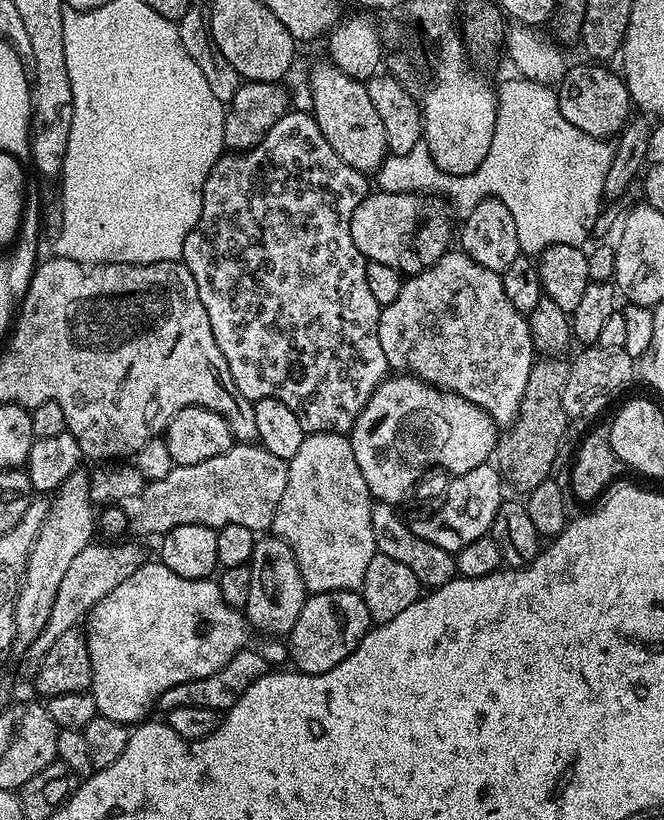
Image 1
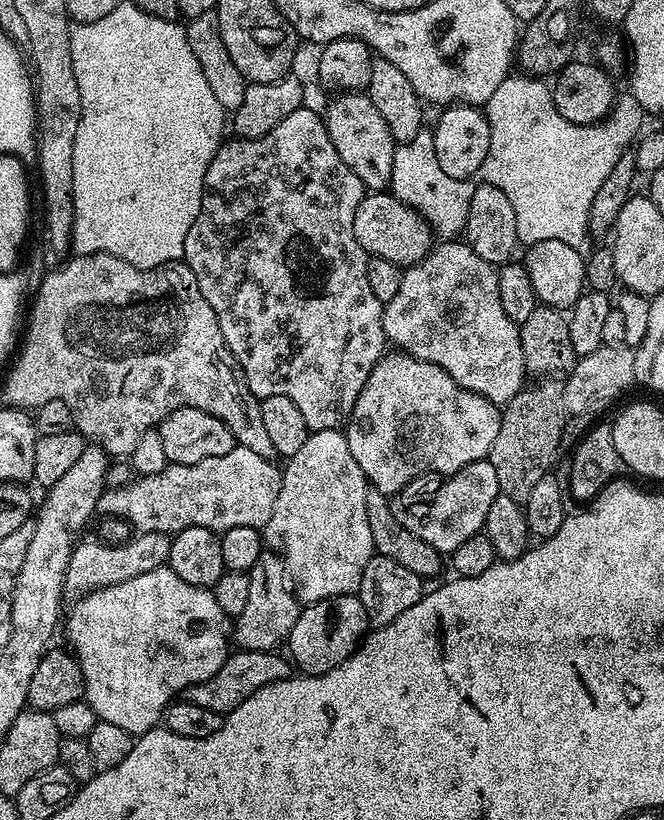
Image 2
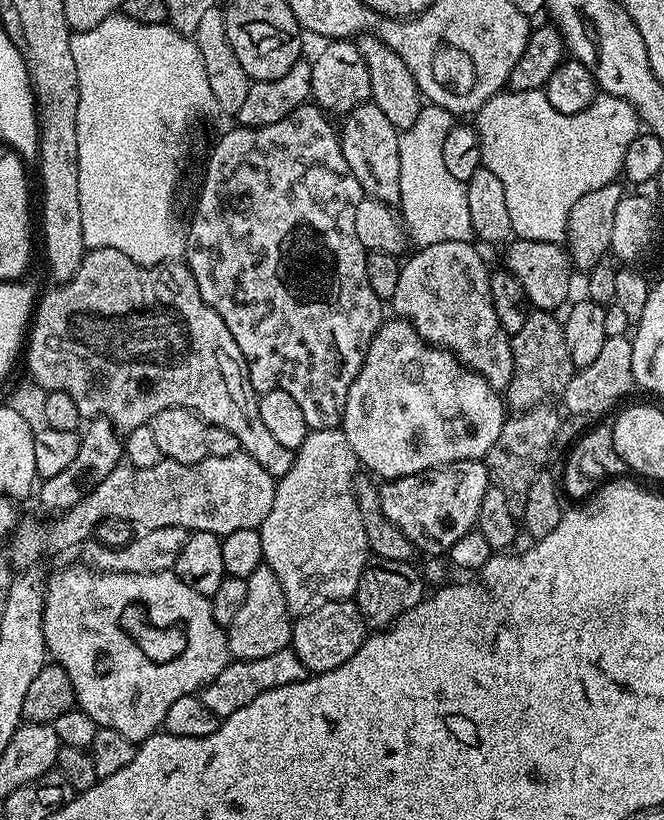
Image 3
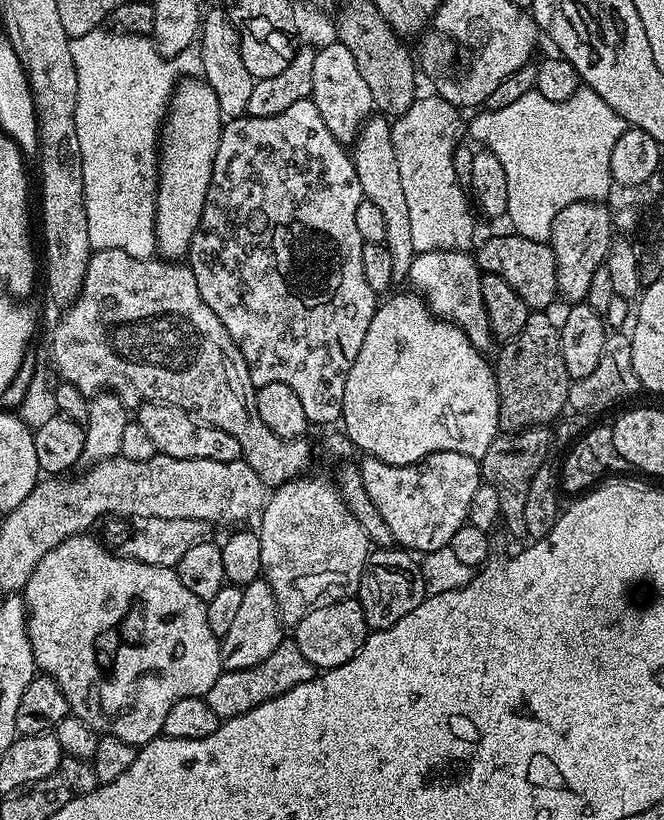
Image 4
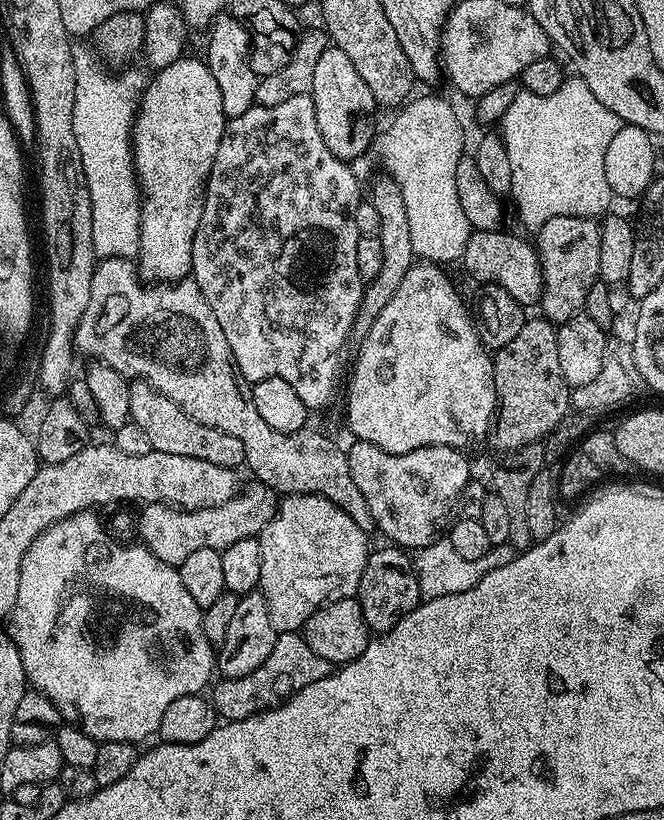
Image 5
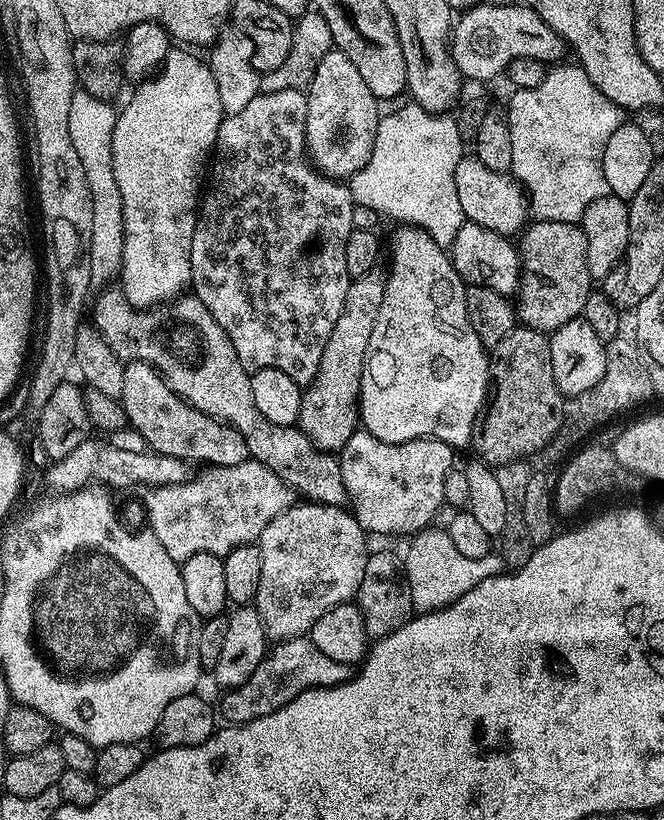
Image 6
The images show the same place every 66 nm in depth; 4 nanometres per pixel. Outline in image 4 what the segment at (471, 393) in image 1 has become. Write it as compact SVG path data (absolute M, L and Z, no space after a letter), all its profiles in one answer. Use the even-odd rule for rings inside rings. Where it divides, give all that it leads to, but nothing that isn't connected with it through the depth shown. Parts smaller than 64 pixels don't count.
M432 250L418 252L412 259L407 283L412 284L411 291L431 308L432 315L457 324L474 347L488 350L494 344L494 337L486 318L486 306L482 302L481 275L471 251Z

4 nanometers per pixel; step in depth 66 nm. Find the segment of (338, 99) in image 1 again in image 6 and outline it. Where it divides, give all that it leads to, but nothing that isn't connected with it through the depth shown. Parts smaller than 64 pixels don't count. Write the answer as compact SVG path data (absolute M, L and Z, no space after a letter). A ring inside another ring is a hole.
M380 266L370 270L365 276L353 279L346 296L346 306L334 326L334 334L328 339L326 350L323 351L320 373L303 389L298 427L324 452L339 453L358 429L360 383L370 334L374 334L378 310L382 310L382 298L386 294L387 282L388 272Z

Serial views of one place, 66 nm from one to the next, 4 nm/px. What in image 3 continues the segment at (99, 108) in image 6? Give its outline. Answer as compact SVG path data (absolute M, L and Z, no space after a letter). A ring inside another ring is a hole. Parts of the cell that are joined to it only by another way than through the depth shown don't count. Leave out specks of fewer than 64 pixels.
M123 14L107 16L98 26L90 30L72 32L70 54L74 57L74 66L78 66L78 150L80 151L80 173L78 174L78 206L82 206L82 238L85 249L109 248L122 250L126 258L149 268L155 264L176 262L185 255L186 236L182 224L176 221L176 187L180 184L180 171L184 168L184 155L188 152L188 135L192 132L192 123L199 116L208 116L217 111L214 93L210 91L210 82L206 79L206 66L202 66L202 54L198 54L195 39L175 32L172 25L147 24Z

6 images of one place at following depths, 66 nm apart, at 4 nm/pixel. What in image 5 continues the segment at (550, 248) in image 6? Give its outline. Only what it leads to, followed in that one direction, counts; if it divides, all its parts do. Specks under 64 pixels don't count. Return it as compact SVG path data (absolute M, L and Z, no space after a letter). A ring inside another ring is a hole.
M559 216L550 218L535 233L534 247L540 255L542 266L542 282L544 289L540 295L539 311L559 326L577 312L586 302L586 294L590 294L590 286L600 280L598 270L598 249L602 246L600 225L590 216Z

